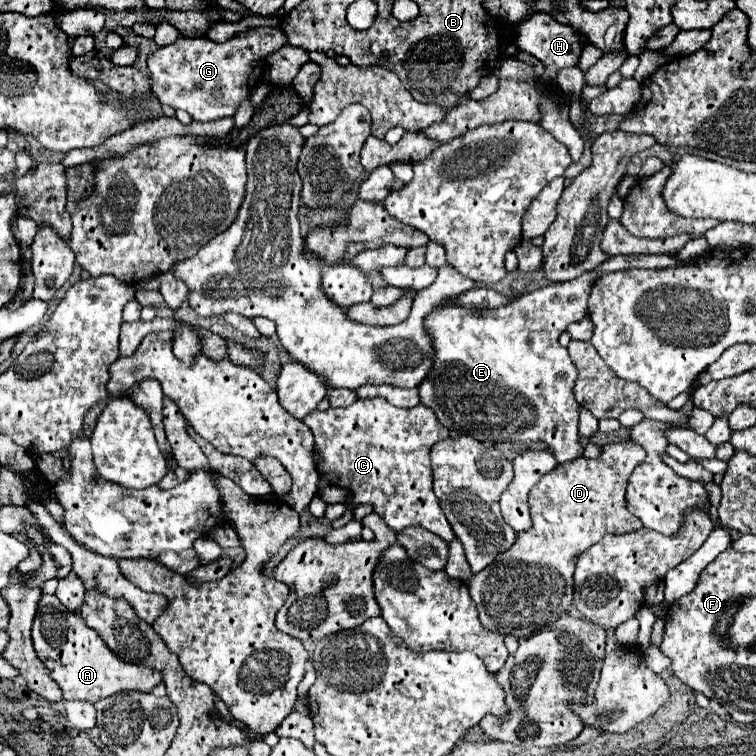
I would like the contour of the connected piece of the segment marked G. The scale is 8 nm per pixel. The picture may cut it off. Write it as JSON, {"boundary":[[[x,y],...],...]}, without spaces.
{"boundary":[[[250,28],[234,38],[218,44],[210,38],[184,38],[174,44],[158,48],[150,60],[152,90],[162,104],[174,110],[186,110],[196,122],[212,122],[218,118],[234,116],[240,102],[248,98],[250,90],[262,78],[266,68],[266,56],[286,44],[286,36],[280,28]]]}

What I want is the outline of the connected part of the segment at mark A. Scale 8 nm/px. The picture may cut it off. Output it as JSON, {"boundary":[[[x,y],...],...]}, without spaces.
{"boundary":[[[42,596],[34,618],[32,642],[38,658],[50,670],[52,680],[56,680],[56,684],[62,688],[64,700],[94,704],[124,690],[152,692],[152,688],[162,682],[162,674],[154,668],[128,664],[124,660],[120,662],[120,658],[106,648],[100,636],[92,632],[84,620],[80,620],[80,614],[68,612],[56,596]]]}

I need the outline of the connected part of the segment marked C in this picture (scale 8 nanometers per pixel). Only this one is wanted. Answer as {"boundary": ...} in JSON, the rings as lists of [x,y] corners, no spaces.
{"boundary":[[[380,398],[356,400],[346,408],[328,408],[324,412],[314,410],[302,420],[314,434],[316,466],[320,478],[328,484],[344,488],[348,498],[342,502],[348,510],[354,510],[360,504],[370,504],[372,512],[378,514],[394,532],[402,532],[408,526],[420,526],[432,534],[438,534],[442,540],[452,542],[454,532],[440,508],[440,502],[432,490],[432,470],[430,470],[430,450],[436,442],[450,438],[450,430],[440,424],[432,408],[418,404],[410,410],[396,408]]]}

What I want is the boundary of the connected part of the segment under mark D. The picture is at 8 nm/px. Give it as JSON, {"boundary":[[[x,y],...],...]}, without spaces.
{"boundary":[[[630,440],[618,444],[606,444],[602,446],[602,456],[598,460],[588,460],[580,456],[572,462],[558,464],[530,490],[528,502],[530,502],[532,528],[516,534],[516,542],[510,550],[500,554],[482,572],[472,574],[472,578],[468,580],[470,596],[478,608],[478,618],[486,630],[498,632],[502,636],[510,634],[514,638],[526,638],[538,632],[540,628],[552,624],[570,610],[574,590],[572,572],[576,566],[576,556],[580,556],[580,552],[588,550],[592,544],[596,544],[596,540],[600,540],[606,534],[630,534],[642,528],[640,520],[636,520],[636,516],[632,516],[624,504],[626,494],[624,488],[628,476],[642,460],[644,450],[638,444],[632,444]]]}

